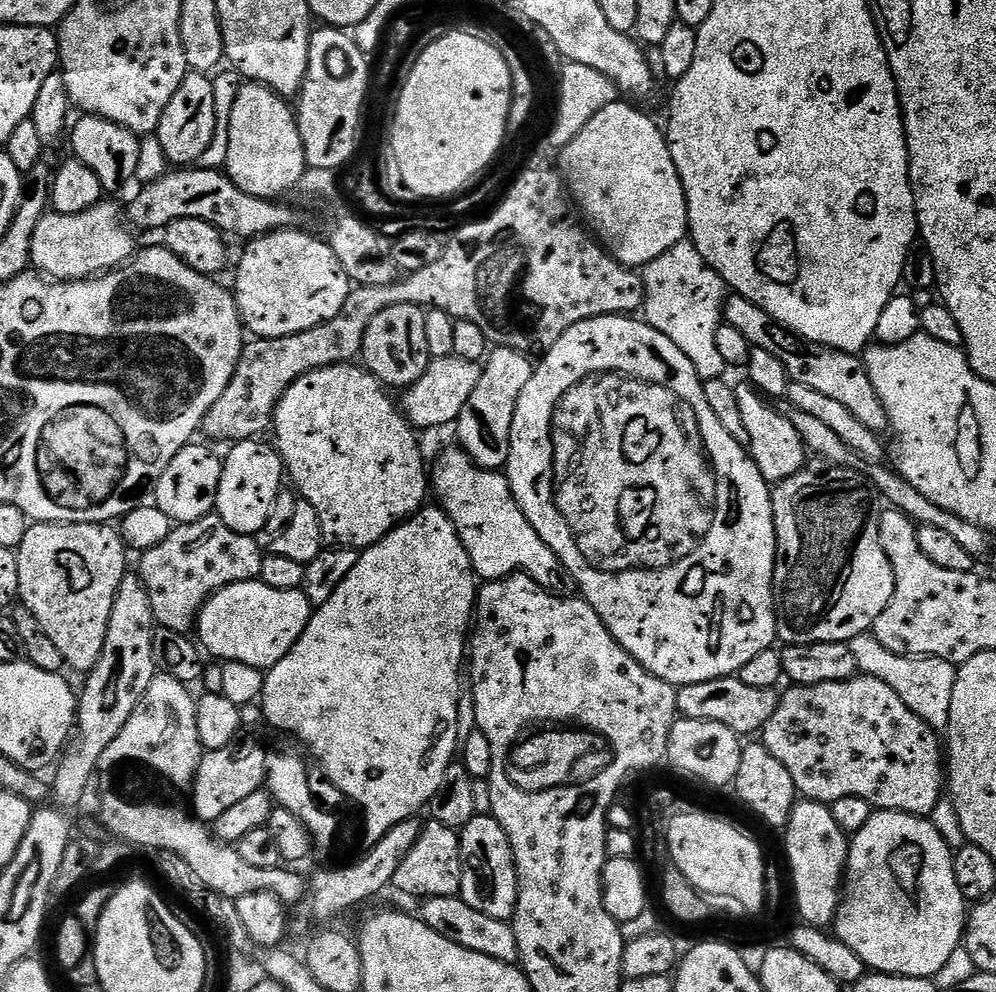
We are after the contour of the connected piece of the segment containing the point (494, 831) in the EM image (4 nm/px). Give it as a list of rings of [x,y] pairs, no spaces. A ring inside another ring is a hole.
[[[476,814],[464,828],[459,829],[458,835],[460,899],[466,902],[466,906],[474,906],[478,914],[486,914],[486,918],[511,921],[516,911],[516,868],[512,861],[512,849],[500,823],[491,814]]]

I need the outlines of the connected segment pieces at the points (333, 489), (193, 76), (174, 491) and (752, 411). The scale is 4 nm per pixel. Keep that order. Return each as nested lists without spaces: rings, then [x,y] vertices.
[[[352,362],[326,366],[295,380],[286,390],[286,394],[282,394],[282,398],[278,402],[276,412],[272,416],[270,432],[271,435],[276,435],[274,447],[280,453],[280,461],[284,463],[287,479],[290,484],[292,480],[293,486],[300,491],[300,494],[298,494],[299,499],[310,502],[310,506],[314,506],[314,510],[318,514],[320,532],[324,536],[325,545],[363,550],[369,548],[372,544],[378,543],[386,533],[392,531],[395,525],[420,511],[425,503],[424,495],[429,495],[430,492],[430,476],[426,471],[426,464],[424,468],[424,456],[420,453],[419,442],[416,441],[417,433],[412,425],[404,419],[404,414],[400,411],[397,401],[395,399],[392,401],[388,397],[390,395],[389,389],[381,384],[367,368],[363,366],[355,368],[356,366]]]
[[[189,71],[174,98],[170,98],[170,106],[166,106],[154,137],[161,143],[167,163],[172,166],[195,165],[206,153],[215,138],[215,106],[212,80],[205,73]]]
[[[189,442],[182,450],[178,450],[178,454],[174,454],[174,458],[154,485],[155,507],[160,508],[162,514],[166,514],[176,524],[198,522],[216,507],[216,490],[222,472],[222,460],[207,448],[207,443],[196,443]]]
[[[747,382],[737,383],[735,389],[738,398],[738,411],[742,414],[742,426],[744,427],[748,454],[758,466],[762,478],[767,480],[769,485],[775,486],[786,478],[798,474],[806,464],[806,460],[804,460],[806,449],[799,434],[794,430],[791,419],[775,412],[768,405],[771,403],[751,384]]]

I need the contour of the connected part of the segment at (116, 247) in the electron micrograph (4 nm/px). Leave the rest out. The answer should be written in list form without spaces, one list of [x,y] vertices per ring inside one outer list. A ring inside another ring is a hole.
[[[101,202],[82,214],[49,211],[38,222],[38,230],[34,230],[32,238],[31,263],[35,271],[53,281],[67,282],[87,280],[127,264],[138,244],[132,241],[133,233],[120,225],[120,216],[122,220],[122,208],[107,202]]]

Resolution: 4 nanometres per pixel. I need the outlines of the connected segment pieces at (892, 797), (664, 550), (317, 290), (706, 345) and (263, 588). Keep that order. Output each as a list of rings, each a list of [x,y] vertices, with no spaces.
[[[857,674],[851,680],[787,690],[762,730],[762,743],[786,768],[803,799],[830,806],[838,798],[860,798],[876,810],[931,817],[942,800],[942,740],[936,737],[937,729],[914,715],[886,682]]]
[[[600,372],[578,382],[558,402],[552,415],[552,467],[556,489],[556,505],[566,518],[568,528],[576,539],[578,550],[602,572],[630,572],[633,570],[659,570],[676,564],[697,548],[712,525],[712,515],[716,513],[716,475],[704,451],[704,439],[700,436],[700,425],[696,423],[695,411],[683,408],[676,401],[671,387],[662,384],[647,384],[622,376],[618,372]]]
[[[289,230],[287,232],[271,232],[247,241],[244,253],[240,256],[240,265],[236,268],[236,308],[240,311],[240,319],[253,337],[261,340],[296,336],[302,330],[310,330],[330,318],[334,318],[342,310],[350,291],[350,281],[342,270],[338,258],[334,258],[334,250],[330,250],[327,239],[319,240],[310,236],[306,230]]]
[[[681,242],[666,250],[666,254],[654,258],[654,262],[645,264],[642,279],[644,323],[666,334],[666,338],[670,338],[670,342],[674,342],[674,346],[690,358],[691,371],[697,372],[701,381],[721,379],[726,365],[722,354],[718,354],[718,348],[714,346],[714,334],[720,329],[726,299],[726,285],[722,277],[704,261],[691,242]]]
[[[259,578],[231,584],[215,592],[198,617],[198,632],[205,653],[213,652],[217,661],[242,662],[261,670],[273,668],[298,642],[314,611],[308,595],[300,588],[274,590]]]

